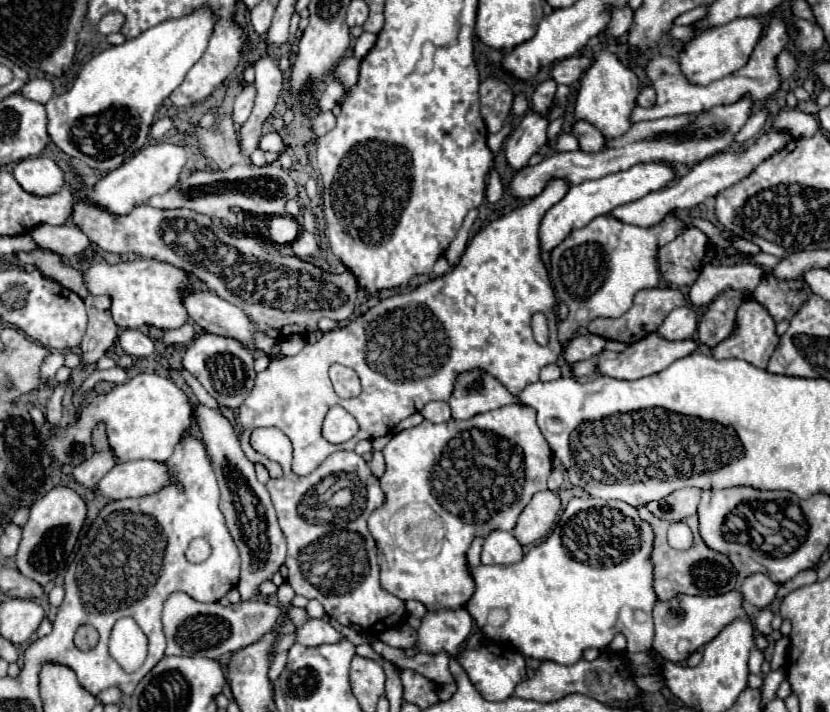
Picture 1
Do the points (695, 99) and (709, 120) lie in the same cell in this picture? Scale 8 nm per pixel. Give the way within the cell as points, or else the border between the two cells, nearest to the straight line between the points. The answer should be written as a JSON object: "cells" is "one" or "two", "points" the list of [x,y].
{"cells":"two","points":[[633,122],[703,113],[715,106],[732,105],[732,103],[738,102],[747,96],[753,100],[753,104]]}

